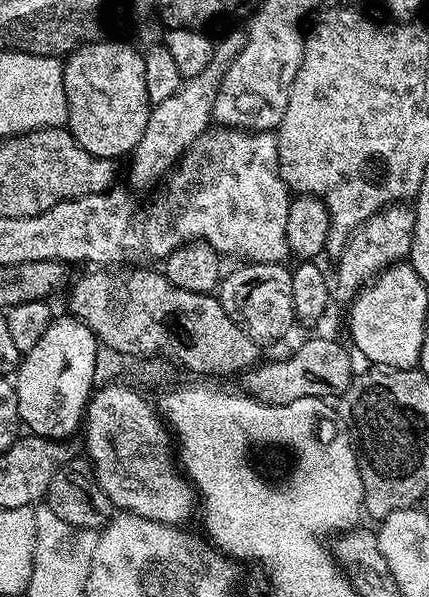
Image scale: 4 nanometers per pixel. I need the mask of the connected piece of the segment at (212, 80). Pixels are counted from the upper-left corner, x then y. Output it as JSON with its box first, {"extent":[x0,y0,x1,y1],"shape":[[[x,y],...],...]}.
{"extent":[128,31,246,189],"shape":[[[244,31],[229,32],[221,41],[218,39],[213,49],[213,57],[211,62],[207,62],[207,67],[199,74],[188,77],[182,83],[181,89],[171,94],[171,98],[150,107],[147,130],[143,130],[143,138],[139,138],[139,142],[133,147],[131,159],[128,161],[130,162],[130,182],[128,183],[134,189],[135,187],[156,189],[159,178],[164,177],[176,165],[185,151],[204,132],[209,131],[213,120],[213,103],[221,85],[221,79],[225,77],[225,71],[229,69],[231,62],[243,50],[246,39]]]}

